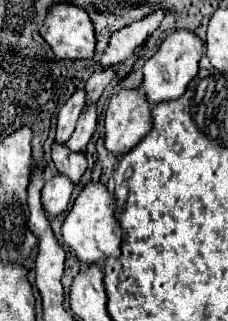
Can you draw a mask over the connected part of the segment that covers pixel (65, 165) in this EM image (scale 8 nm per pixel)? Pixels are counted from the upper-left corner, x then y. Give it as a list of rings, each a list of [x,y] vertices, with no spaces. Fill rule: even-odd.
[[[52,147],[52,161],[58,169],[58,173],[66,175],[74,185],[78,185],[80,177],[86,171],[86,157],[84,155],[70,155],[66,147]]]

